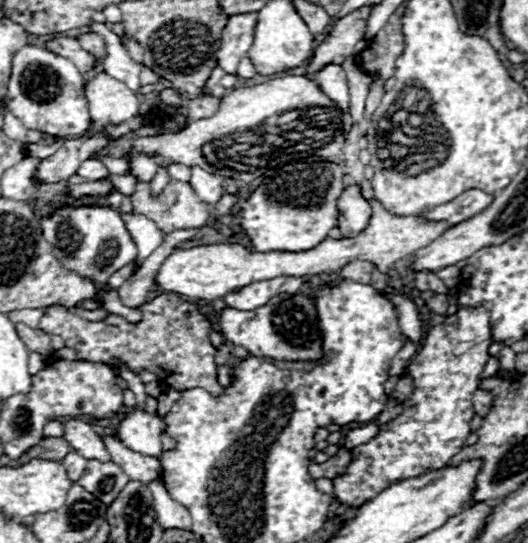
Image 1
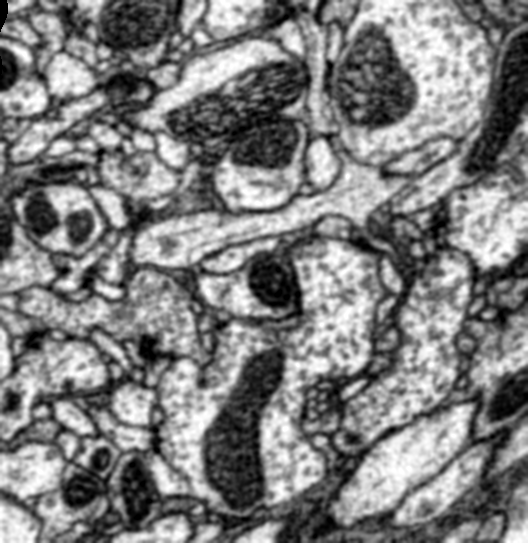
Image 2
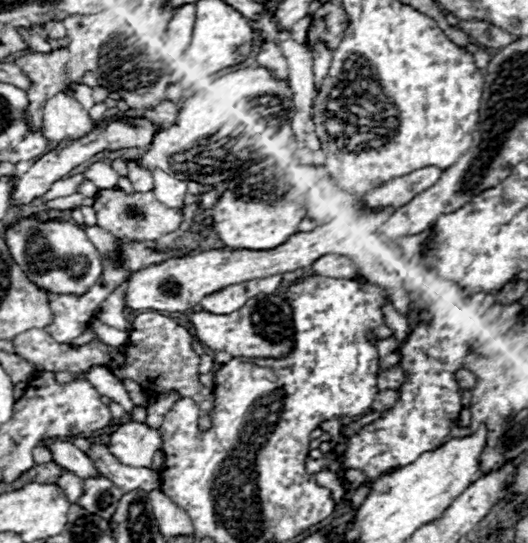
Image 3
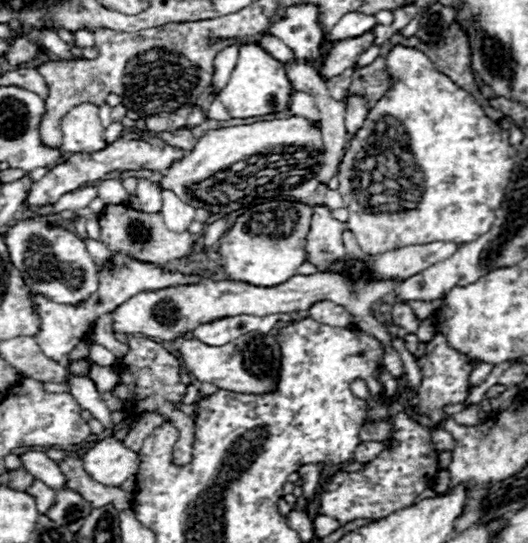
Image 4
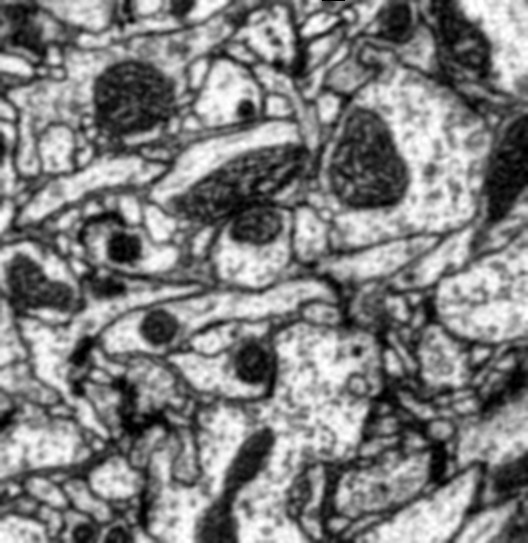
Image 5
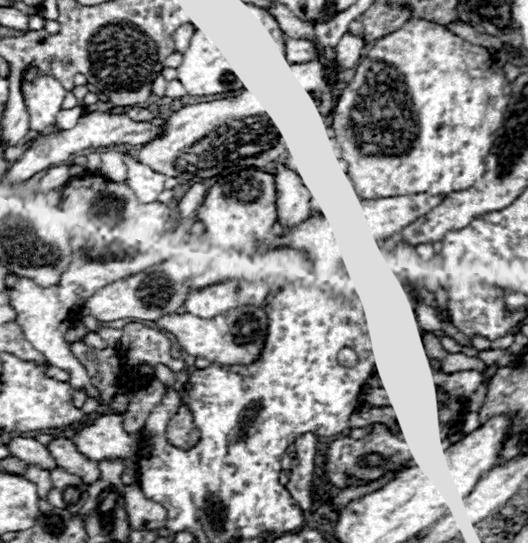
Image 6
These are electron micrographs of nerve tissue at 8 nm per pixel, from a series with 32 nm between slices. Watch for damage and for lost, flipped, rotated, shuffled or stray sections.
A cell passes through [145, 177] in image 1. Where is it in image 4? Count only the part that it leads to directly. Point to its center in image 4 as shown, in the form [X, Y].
[112, 191]

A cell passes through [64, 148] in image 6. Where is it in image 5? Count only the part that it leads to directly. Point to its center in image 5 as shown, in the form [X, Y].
[109, 170]

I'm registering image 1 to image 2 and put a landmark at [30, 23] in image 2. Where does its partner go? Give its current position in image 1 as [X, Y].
[76, 41]

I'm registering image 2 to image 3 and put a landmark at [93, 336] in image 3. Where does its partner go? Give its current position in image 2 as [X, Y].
[92, 294]

